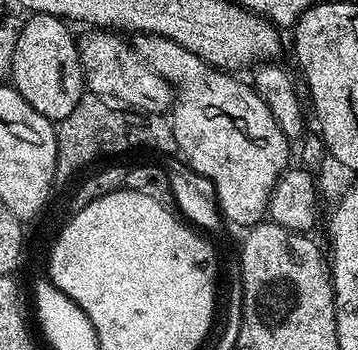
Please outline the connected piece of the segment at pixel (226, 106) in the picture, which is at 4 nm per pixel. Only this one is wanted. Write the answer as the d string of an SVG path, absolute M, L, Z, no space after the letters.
M138 33L131 38L130 44L138 59L142 59L142 63L146 63L146 67L150 67L154 75L172 86L174 100L170 122L177 147L183 160L213 184L223 220L228 223L233 221L236 225L244 225L243 227L261 224L268 212L268 197L290 165L290 142L284 136L282 127L278 127L274 115L270 115L270 107L262 103L262 99L247 80L239 81L236 78L239 76L206 64L198 55L186 51L186 47L178 47L174 39L166 39L153 33Z

